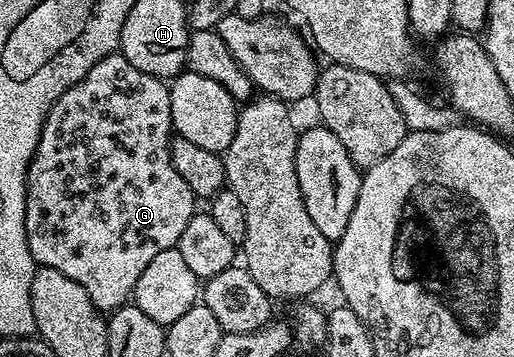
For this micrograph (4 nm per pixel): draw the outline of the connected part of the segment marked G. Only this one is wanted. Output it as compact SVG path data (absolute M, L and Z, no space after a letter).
M114 53L103 57L95 65L91 65L91 73L83 77L71 89L55 101L51 113L47 113L47 121L41 130L39 145L33 155L29 166L29 184L27 185L27 201L25 202L25 224L27 225L27 245L31 249L31 257L37 262L38 267L50 267L59 269L59 273L67 273L71 281L79 281L83 289L87 289L87 297L97 306L102 313L112 313L130 302L135 281L143 274L143 269L151 265L151 260L163 249L171 249L177 246L183 229L187 229L187 221L195 213L195 196L191 189L187 189L187 181L175 173L175 165L171 161L171 149L169 140L174 138L173 122L171 121L171 97L169 96L170 84L163 79L157 79L151 73L143 73L143 69L135 69L131 61L127 61L124 55Z

